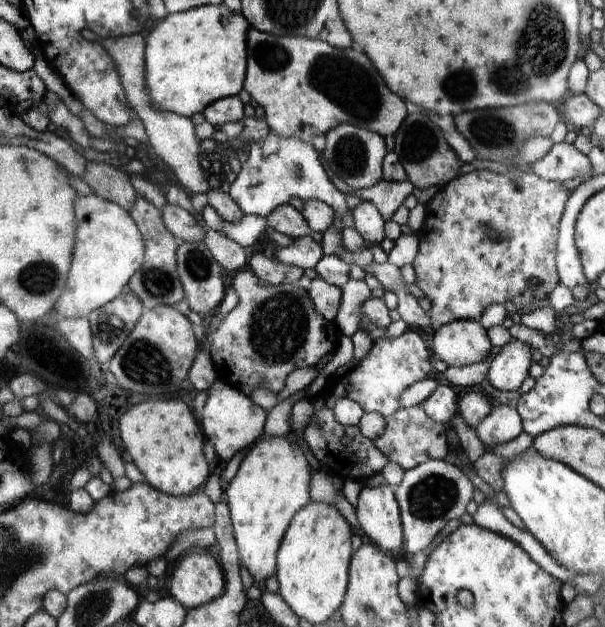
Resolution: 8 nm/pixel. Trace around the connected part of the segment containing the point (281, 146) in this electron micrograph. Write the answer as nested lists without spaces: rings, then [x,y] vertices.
[[[269,133],[262,142],[242,141],[241,148],[249,144],[249,154],[240,157],[242,169],[235,181],[229,186],[231,199],[239,206],[244,215],[262,216],[267,218],[281,204],[289,204],[292,197],[305,202],[319,200],[335,210],[335,220],[329,230],[323,233],[321,246],[325,255],[335,255],[345,250],[342,240],[341,224],[343,216],[350,211],[345,200],[346,195],[335,188],[327,176],[325,167],[319,161],[317,152],[310,143],[304,143],[300,138],[284,139],[279,135]]]

